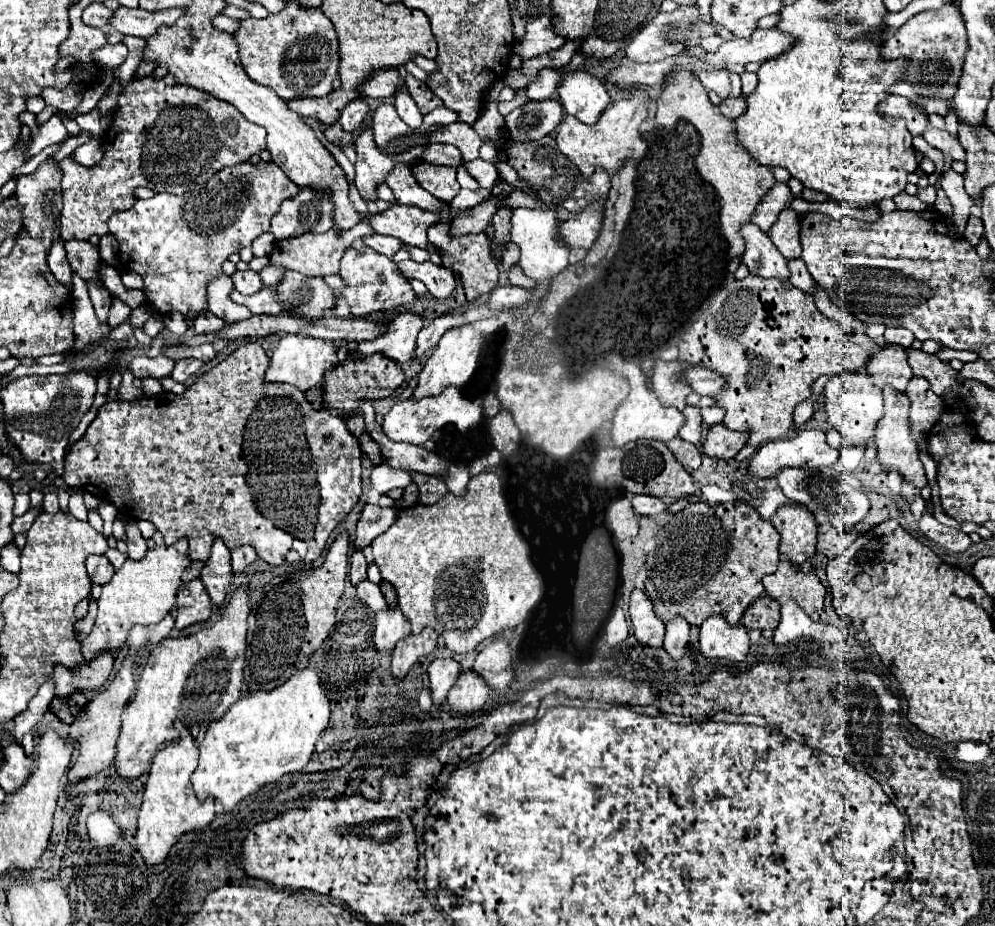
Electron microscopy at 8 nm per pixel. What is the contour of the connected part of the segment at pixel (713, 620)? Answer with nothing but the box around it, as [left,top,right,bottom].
[699,613,749,661]

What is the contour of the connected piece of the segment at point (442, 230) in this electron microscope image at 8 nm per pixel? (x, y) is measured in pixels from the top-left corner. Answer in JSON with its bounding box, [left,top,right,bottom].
[427,221,497,301]

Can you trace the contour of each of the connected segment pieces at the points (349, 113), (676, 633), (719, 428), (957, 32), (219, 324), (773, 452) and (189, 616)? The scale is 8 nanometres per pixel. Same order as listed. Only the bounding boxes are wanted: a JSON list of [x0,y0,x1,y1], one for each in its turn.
[[339,97,367,131],[665,615,691,659],[703,423,749,459],[883,3,969,99],[195,313,225,333],[749,429,839,477],[175,577,211,629]]

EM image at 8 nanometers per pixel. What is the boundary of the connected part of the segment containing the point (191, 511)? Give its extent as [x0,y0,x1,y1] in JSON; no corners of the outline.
[63,343,361,565]

